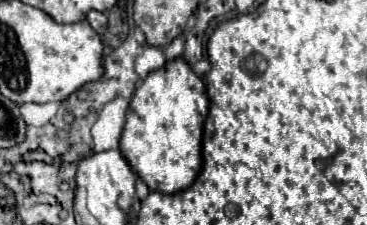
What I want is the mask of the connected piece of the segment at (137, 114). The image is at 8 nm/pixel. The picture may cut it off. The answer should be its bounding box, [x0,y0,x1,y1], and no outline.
[119,57,207,193]

